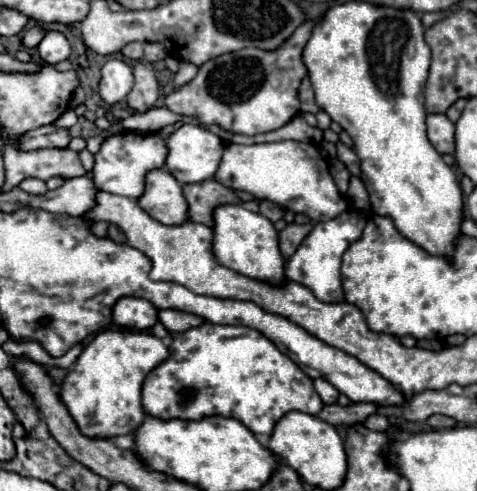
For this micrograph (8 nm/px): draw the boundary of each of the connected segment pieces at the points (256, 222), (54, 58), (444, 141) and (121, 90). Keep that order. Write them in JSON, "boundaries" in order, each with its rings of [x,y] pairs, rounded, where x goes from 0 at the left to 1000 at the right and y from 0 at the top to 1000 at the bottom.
{"boundaries":[[[[499,415],[461,420],[449,432],[449,521],[465,542],[491,554],[512,554],[512,562],[528,562],[532,570],[562,570],[562,578],[595,578],[600,570],[600,534],[595,521],[587,521],[574,456],[558,440],[524,432]]],[[[96,65],[92,81],[80,90],[80,110],[96,130],[122,130],[147,114],[147,90],[126,65]]],[[[897,232],[897,281],[922,314],[952,310],[952,253],[935,232]]],[[[235,118],[214,134],[210,196],[218,208],[226,208],[226,212],[256,208],[268,196],[268,187],[277,183],[277,171],[281,171],[277,138],[260,122]]]]}

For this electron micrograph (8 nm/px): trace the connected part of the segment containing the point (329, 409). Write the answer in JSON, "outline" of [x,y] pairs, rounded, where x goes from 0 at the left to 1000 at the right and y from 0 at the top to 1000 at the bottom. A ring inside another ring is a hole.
{"outline":[[[734,823],[734,827],[679,827],[679,835],[667,843],[688,864],[746,864],[763,859],[776,843],[792,835],[792,823]]]}

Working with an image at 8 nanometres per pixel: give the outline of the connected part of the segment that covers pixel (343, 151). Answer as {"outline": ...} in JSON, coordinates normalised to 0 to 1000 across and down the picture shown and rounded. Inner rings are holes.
{"outline":[[[709,289],[704,301],[709,301],[709,326],[717,326],[717,330],[725,334],[725,342],[730,342],[742,358],[751,358],[751,354],[755,354],[755,326],[751,326],[742,301],[734,301],[734,297],[717,293],[717,289]]]}

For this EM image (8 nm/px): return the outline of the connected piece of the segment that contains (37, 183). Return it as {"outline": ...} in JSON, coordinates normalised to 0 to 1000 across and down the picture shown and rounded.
{"outline":[[[59,363],[59,367],[46,367],[42,371],[42,383],[50,391],[63,391],[63,395],[92,395],[101,383],[96,383],[96,371],[92,367],[75,367],[75,363]]]}

